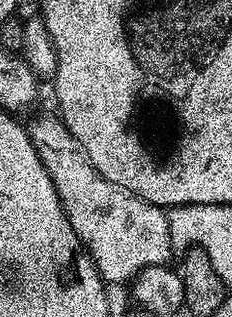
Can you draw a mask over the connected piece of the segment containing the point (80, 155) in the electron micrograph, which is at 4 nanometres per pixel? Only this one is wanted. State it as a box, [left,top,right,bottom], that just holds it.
[28,115,172,285]

